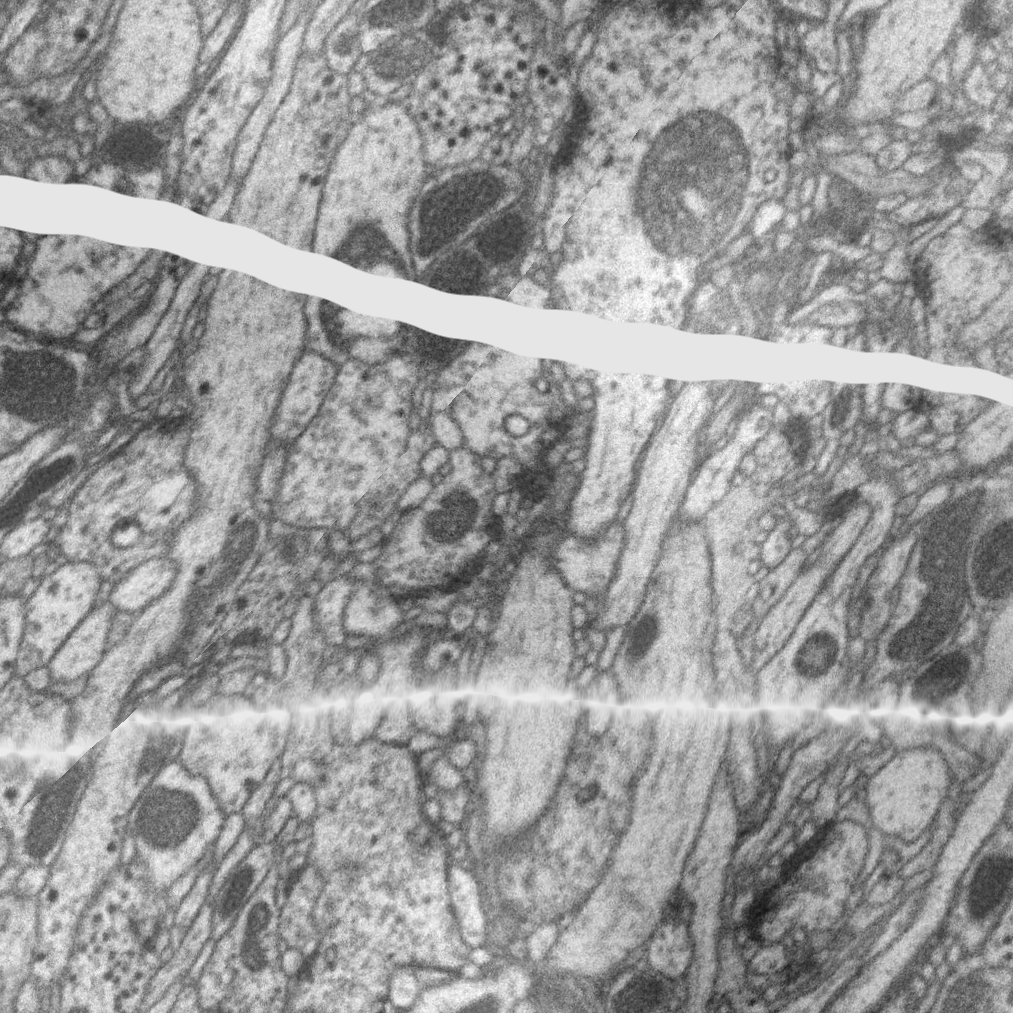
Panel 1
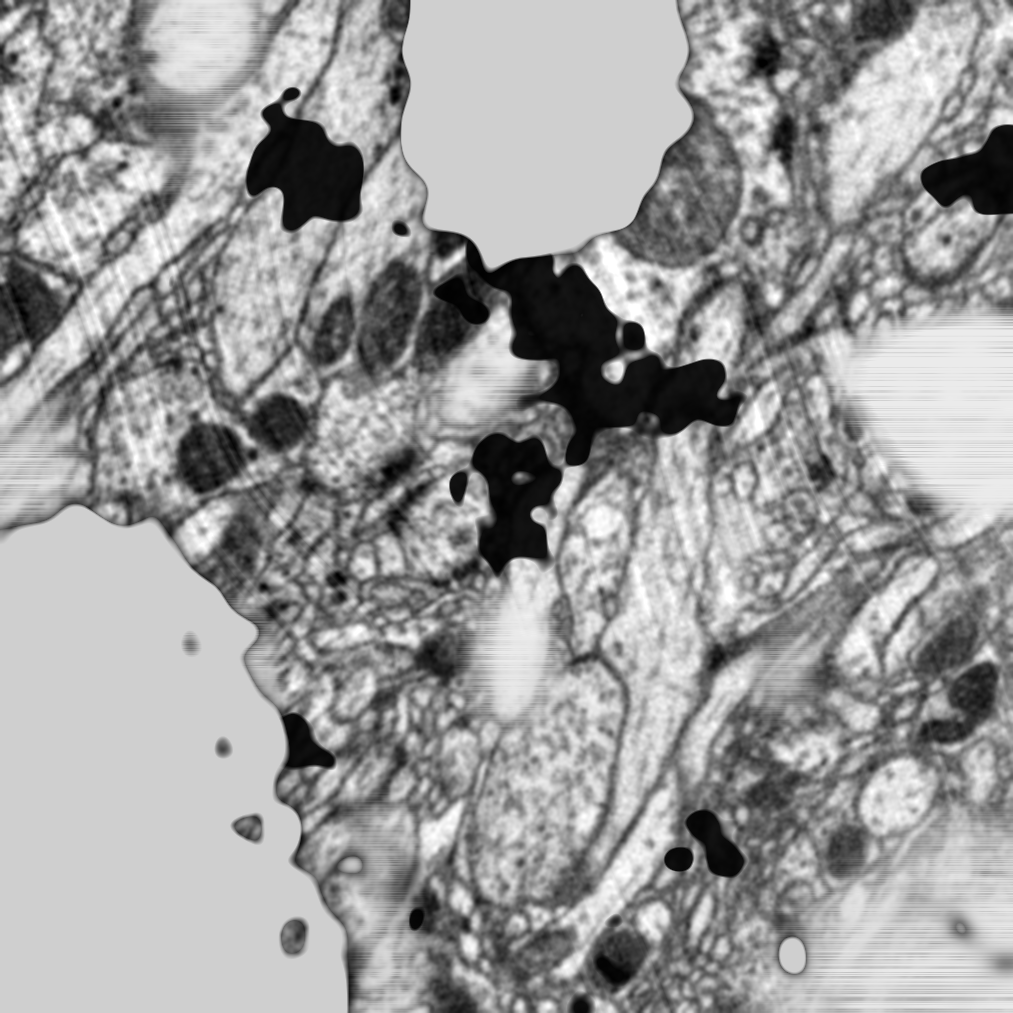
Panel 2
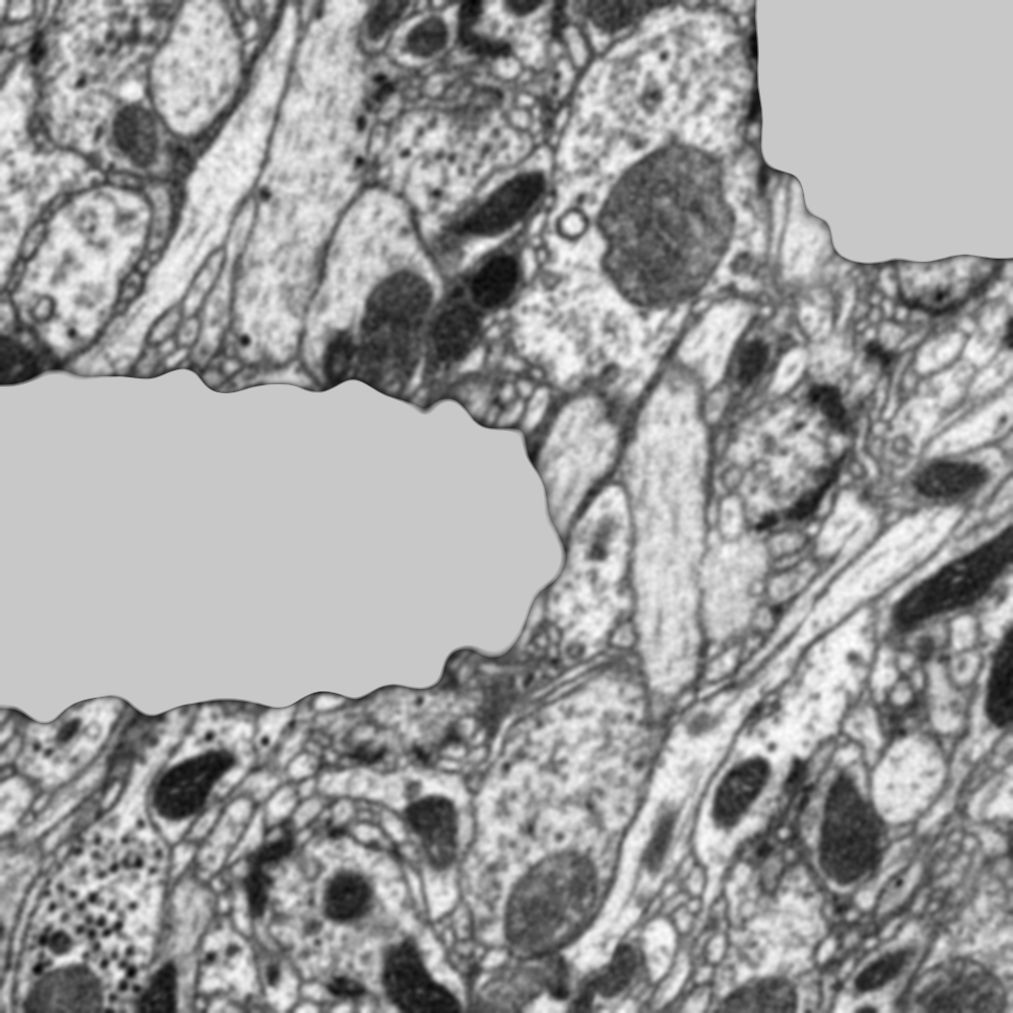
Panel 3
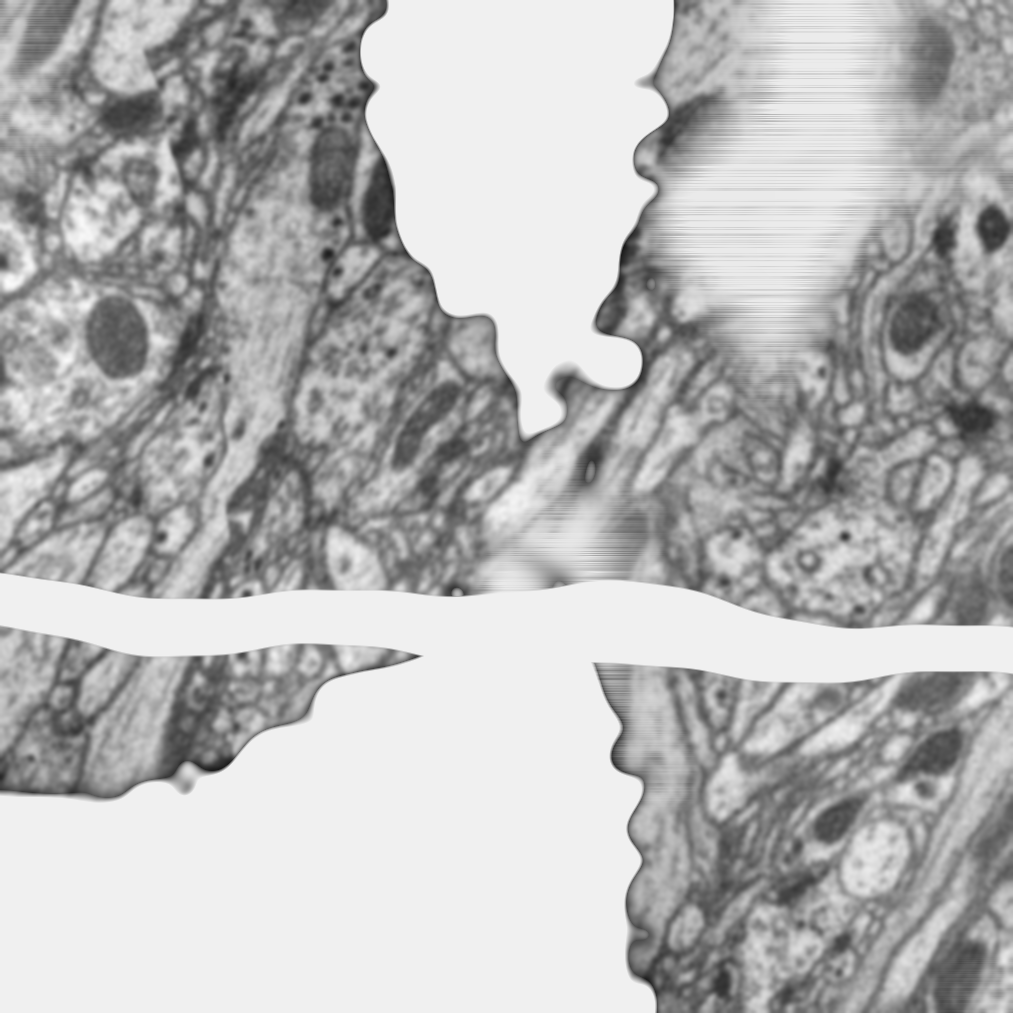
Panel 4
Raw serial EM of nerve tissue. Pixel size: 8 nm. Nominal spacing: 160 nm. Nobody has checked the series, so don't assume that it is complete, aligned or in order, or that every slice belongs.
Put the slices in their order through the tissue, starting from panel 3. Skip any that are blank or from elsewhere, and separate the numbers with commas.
3, 2, 1, 4

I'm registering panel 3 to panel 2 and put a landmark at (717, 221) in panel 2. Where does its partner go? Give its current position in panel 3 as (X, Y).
(712, 262)

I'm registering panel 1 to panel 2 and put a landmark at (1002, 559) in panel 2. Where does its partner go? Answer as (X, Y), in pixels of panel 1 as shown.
(982, 523)

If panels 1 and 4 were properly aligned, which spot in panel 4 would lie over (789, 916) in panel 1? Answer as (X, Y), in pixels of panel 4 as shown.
(782, 948)

